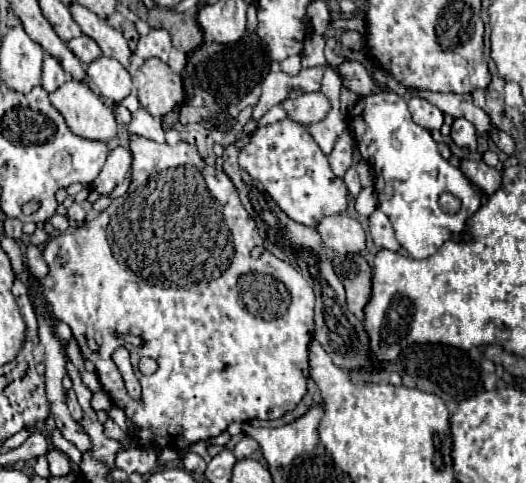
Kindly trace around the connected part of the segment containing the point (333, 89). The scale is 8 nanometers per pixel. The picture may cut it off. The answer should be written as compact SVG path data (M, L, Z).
M327 70L327 74L323 76L321 92L323 94L339 94L339 90L341 90L341 78L333 70Z

